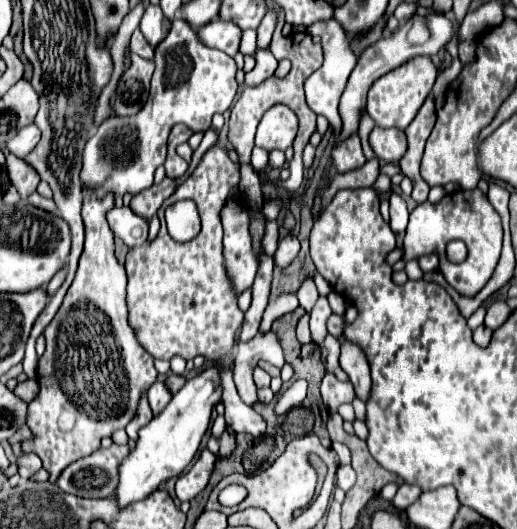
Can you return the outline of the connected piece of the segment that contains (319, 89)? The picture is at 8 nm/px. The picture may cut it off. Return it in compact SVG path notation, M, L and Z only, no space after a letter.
M330 18L330 20L320 20L320 22L312 24L312 26L310 26L310 34L320 34L320 36L322 36L324 64L322 64L322 68L320 68L318 72L314 72L304 84L306 102L308 102L308 106L310 106L316 114L324 114L324 116L328 118L330 126L334 128L334 134L338 134L338 132L340 132L340 126L342 126L340 116L338 116L338 102L340 102L340 96L342 96L342 92L344 92L344 88L346 88L348 76L350 76L350 72L352 72L354 66L356 66L356 56L354 56L354 52L352 52L350 46L348 46L348 40L346 40L344 30L340 28L340 24L338 24L334 18Z

